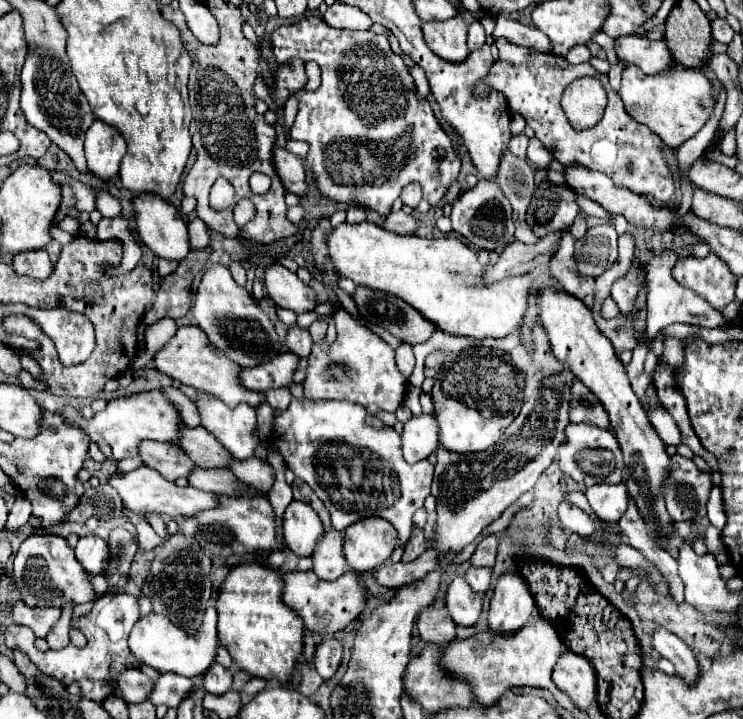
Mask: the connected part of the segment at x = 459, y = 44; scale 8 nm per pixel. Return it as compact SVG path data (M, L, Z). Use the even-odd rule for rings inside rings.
M469 10L441 22L423 22L423 38L427 46L449 62L461 62L467 58L467 30L475 22L475 14Z

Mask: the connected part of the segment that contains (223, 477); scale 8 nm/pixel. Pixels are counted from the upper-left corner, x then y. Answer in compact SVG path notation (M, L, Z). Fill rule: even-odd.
M195 466L193 474L189 474L187 482L199 490L209 490L213 494L227 494L227 492L233 494L233 492L241 492L241 488L243 490L247 488L247 484L239 482L229 468L205 470L205 468Z

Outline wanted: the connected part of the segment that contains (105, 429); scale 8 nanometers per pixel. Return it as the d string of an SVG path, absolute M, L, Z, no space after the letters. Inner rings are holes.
M161 390L139 392L139 394L129 394L129 396L115 396L107 402L107 408L103 412L97 412L91 420L81 418L73 406L63 406L61 416L63 416L65 424L85 430L85 434L93 442L109 444L115 460L135 456L137 444L141 440L159 440L159 442L175 442L177 440L179 414L177 414L175 406L163 396Z

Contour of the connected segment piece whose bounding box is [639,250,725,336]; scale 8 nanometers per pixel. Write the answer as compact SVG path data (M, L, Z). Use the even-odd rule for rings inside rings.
M663 250L651 262L639 266L643 270L643 288L647 292L647 308L649 308L647 332L649 332L649 336L657 336L657 332L661 332L663 328L667 328L673 322L687 322L687 324L695 324L695 326L703 326L703 328L723 326L725 320L719 310L715 310L711 304L707 304L693 290L687 290L673 280L671 264L675 264L675 262L677 262L677 252Z

